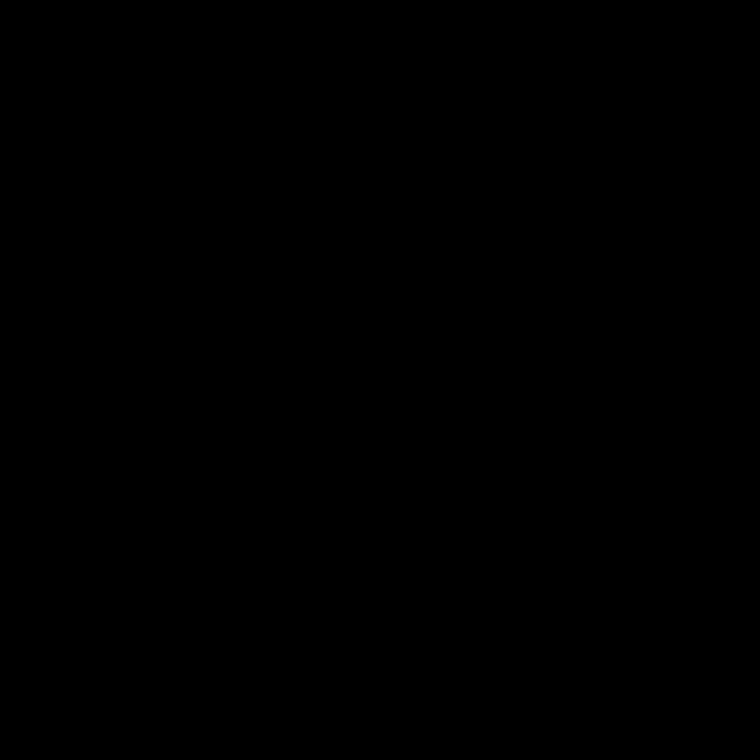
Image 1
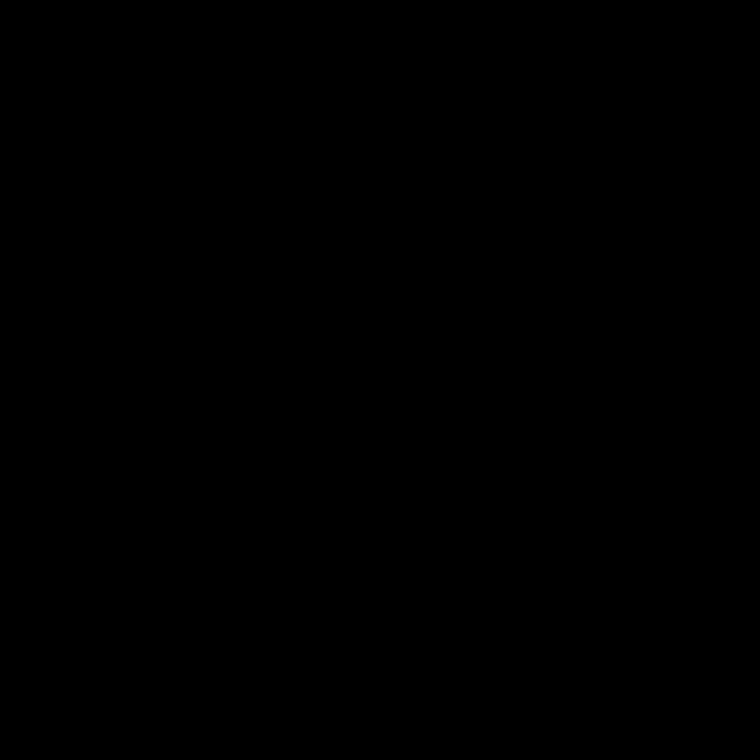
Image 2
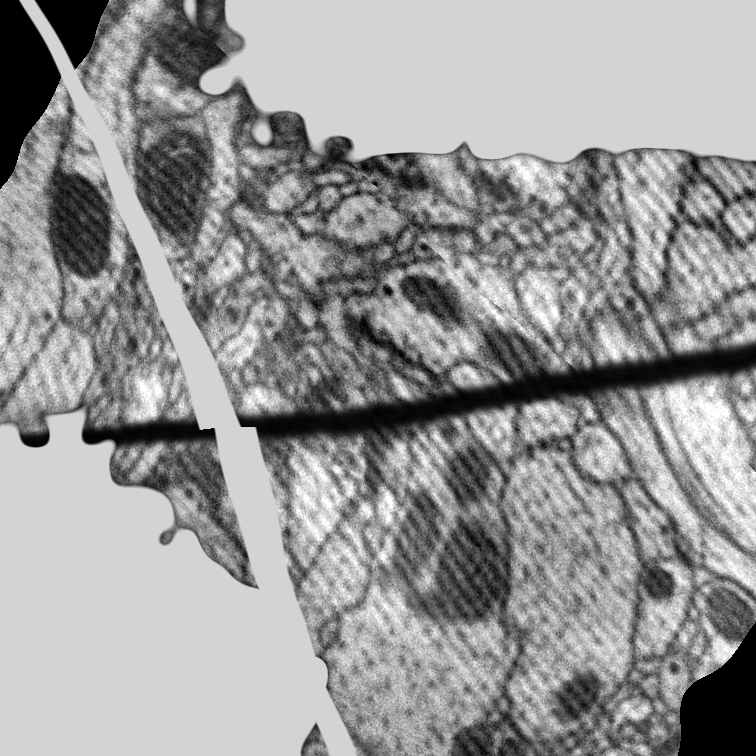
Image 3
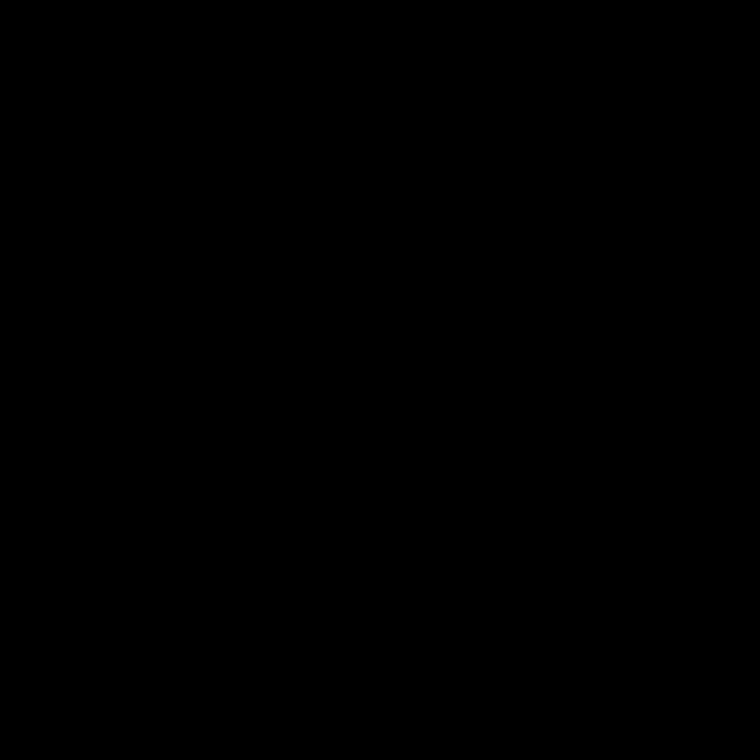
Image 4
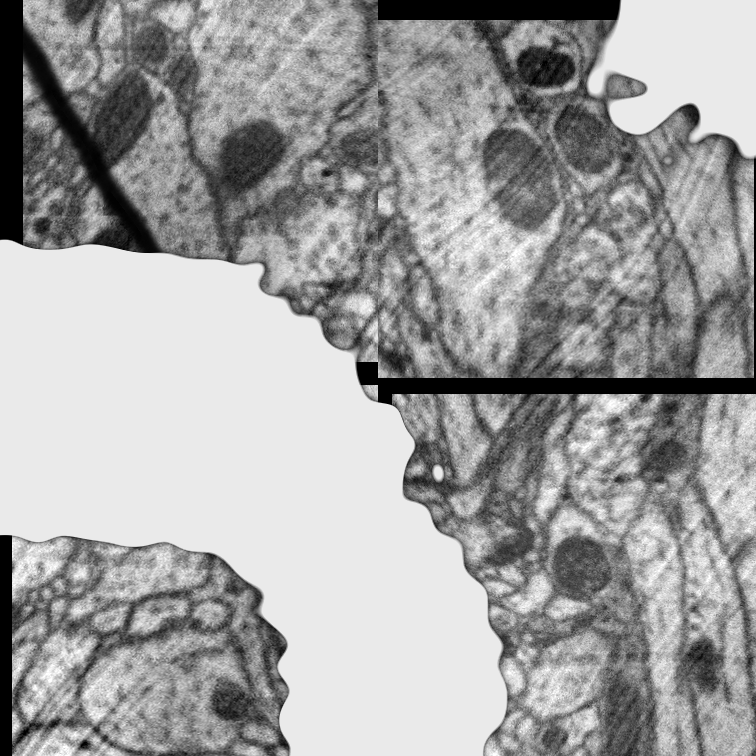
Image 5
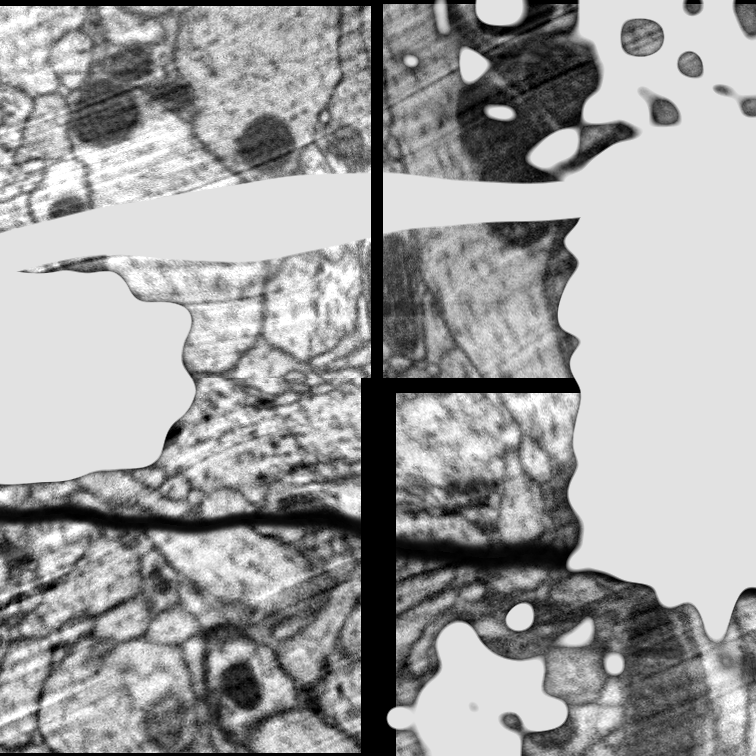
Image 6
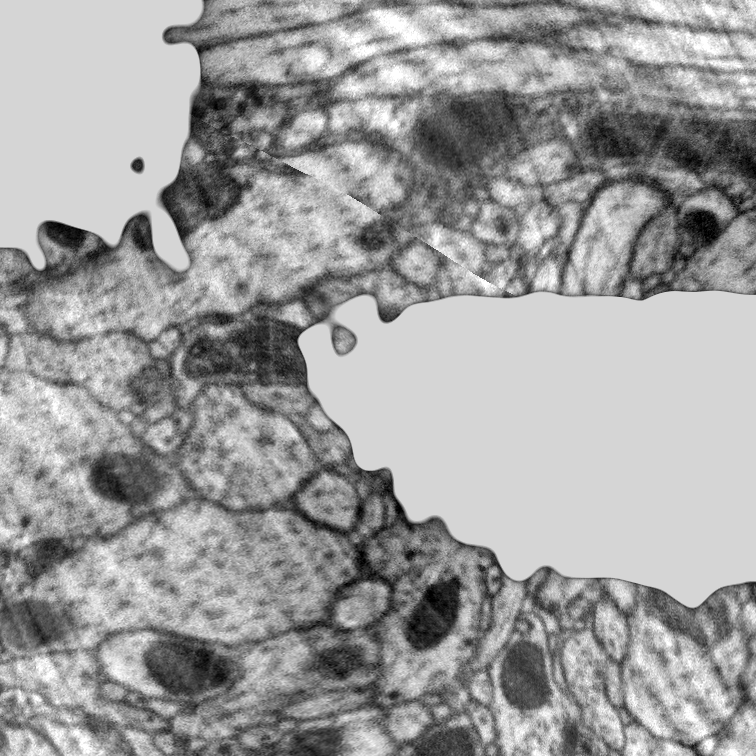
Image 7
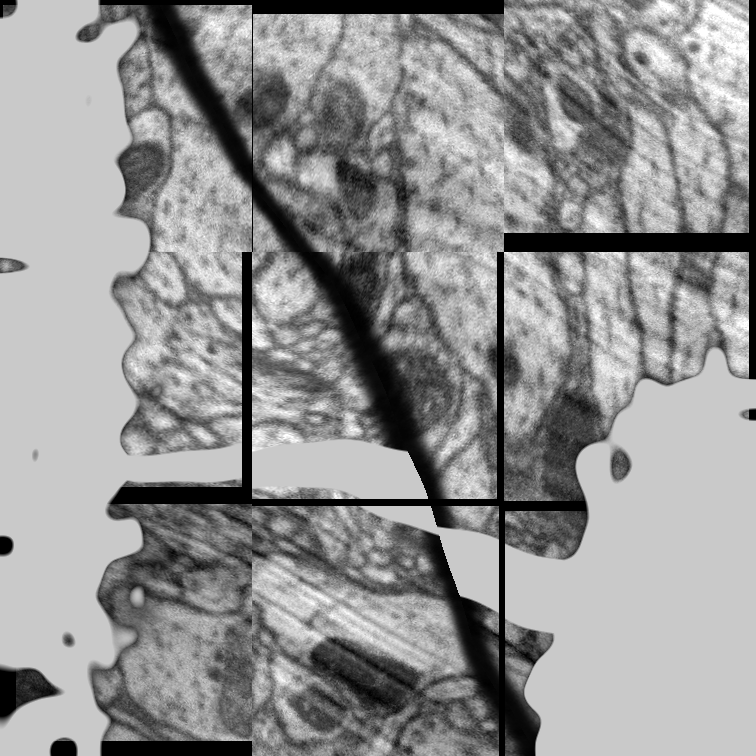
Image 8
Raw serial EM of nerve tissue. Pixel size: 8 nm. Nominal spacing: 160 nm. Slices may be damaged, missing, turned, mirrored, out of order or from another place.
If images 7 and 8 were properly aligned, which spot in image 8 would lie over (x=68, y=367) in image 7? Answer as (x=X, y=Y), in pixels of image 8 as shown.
(x=359, y=30)

